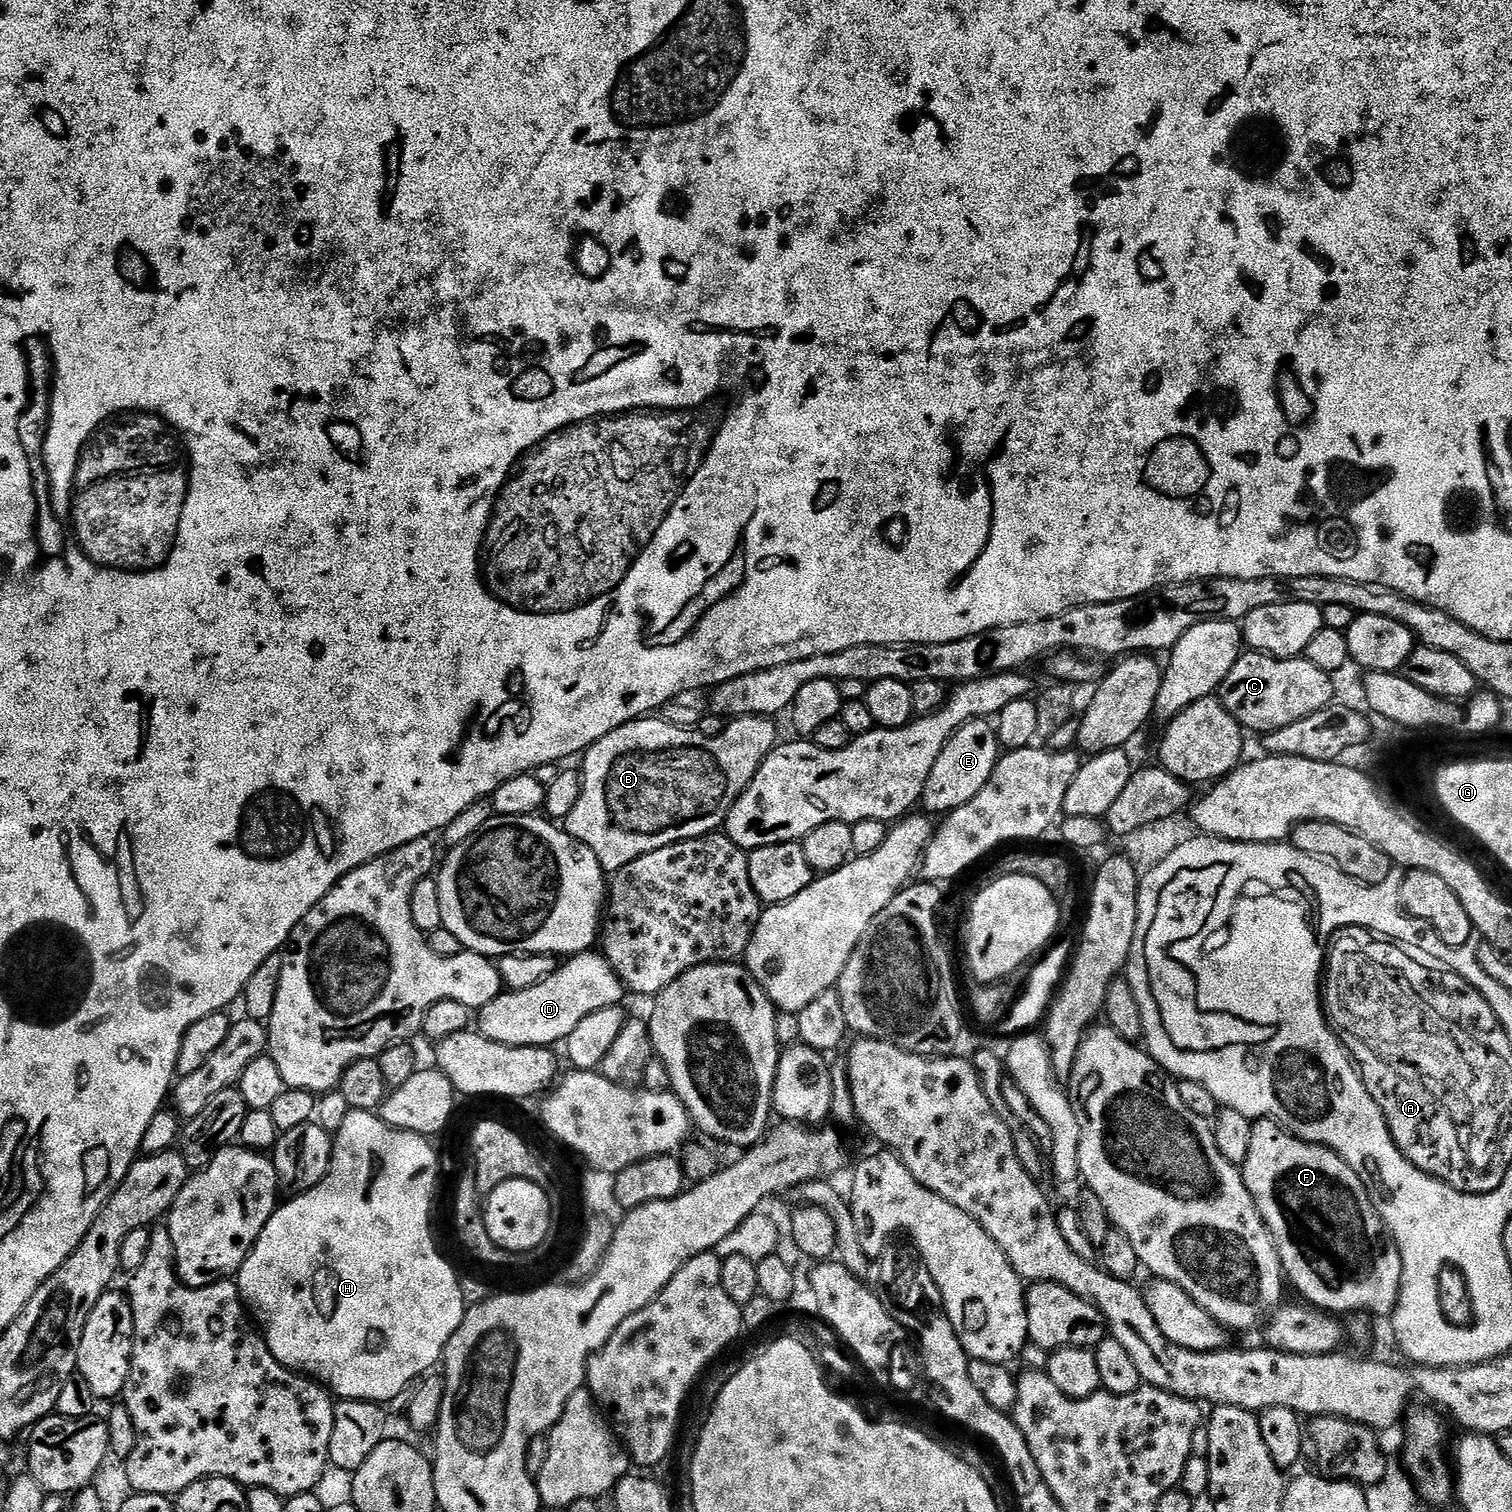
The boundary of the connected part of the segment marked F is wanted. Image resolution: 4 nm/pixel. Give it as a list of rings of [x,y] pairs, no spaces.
[[[1258,1120],[1253,1123],[1250,1130],[1250,1154],[1246,1154],[1246,1162],[1242,1165],[1246,1190],[1254,1198],[1270,1234],[1276,1239],[1276,1249],[1280,1255],[1280,1265],[1284,1267],[1284,1274],[1289,1285],[1292,1284],[1301,1292],[1303,1299],[1313,1308],[1319,1308],[1321,1312],[1329,1314],[1367,1314],[1369,1317],[1376,1316],[1391,1317],[1392,1311],[1396,1309],[1398,1294],[1402,1286],[1402,1254],[1394,1242],[1391,1232],[1382,1222],[1382,1218],[1374,1210],[1372,1205],[1372,1193],[1369,1192],[1364,1179],[1349,1166],[1336,1152],[1324,1148],[1320,1144],[1308,1144],[1304,1140],[1293,1136],[1291,1132],[1285,1132],[1279,1124],[1272,1120]]]

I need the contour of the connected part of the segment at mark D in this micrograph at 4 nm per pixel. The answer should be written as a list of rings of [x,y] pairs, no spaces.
[[[596,950],[580,952],[565,959],[556,972],[546,978],[546,982],[530,986],[530,990],[501,991],[494,1002],[479,1009],[478,1031],[494,1042],[515,1048],[556,1046],[568,1039],[570,1030],[574,1030],[574,1026],[578,1026],[586,1014],[617,1007],[623,996],[626,996],[624,984],[604,961],[603,955]]]

